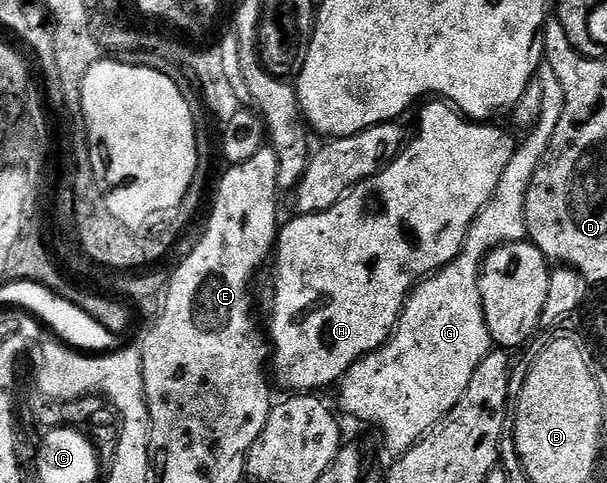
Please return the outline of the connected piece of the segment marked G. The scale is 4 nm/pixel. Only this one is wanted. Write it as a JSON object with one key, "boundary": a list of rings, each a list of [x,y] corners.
{"boundary":[[[540,62],[537,77],[542,86],[540,119],[516,146],[501,181],[491,200],[481,209],[463,242],[461,253],[449,265],[427,276],[410,295],[399,315],[399,324],[391,332],[387,344],[358,359],[337,384],[338,410],[356,415],[363,423],[372,423],[383,434],[383,447],[392,460],[399,459],[446,417],[461,400],[473,373],[493,350],[489,325],[481,301],[479,275],[490,251],[507,243],[527,239],[525,195],[529,181],[553,141],[561,109],[565,109],[565,93],[557,81],[556,64]]]}

